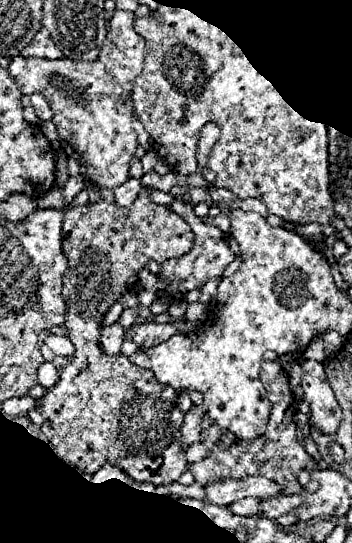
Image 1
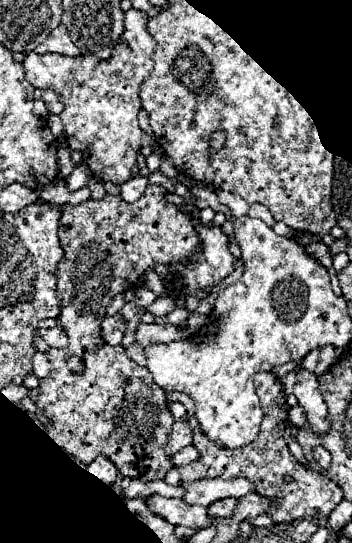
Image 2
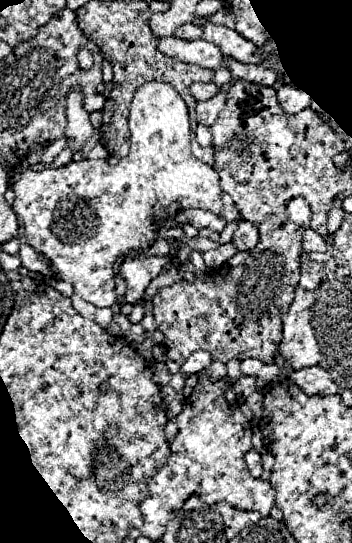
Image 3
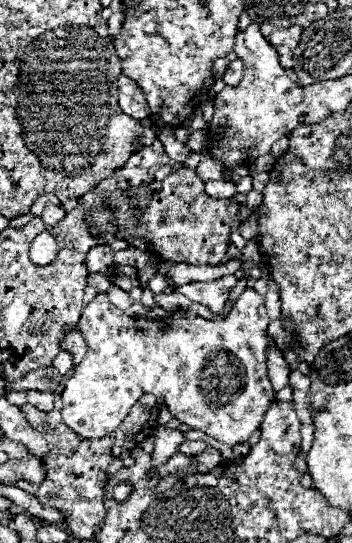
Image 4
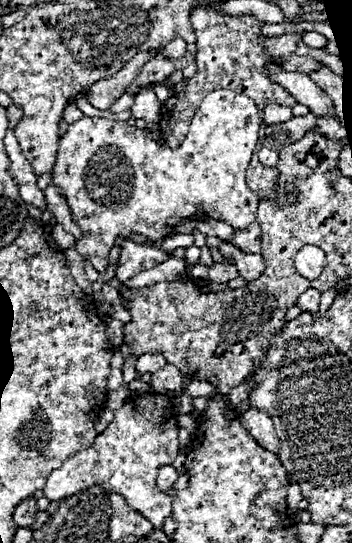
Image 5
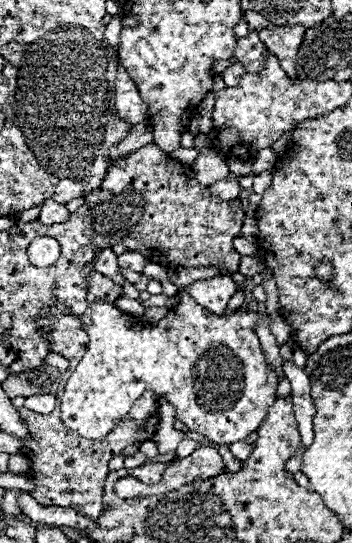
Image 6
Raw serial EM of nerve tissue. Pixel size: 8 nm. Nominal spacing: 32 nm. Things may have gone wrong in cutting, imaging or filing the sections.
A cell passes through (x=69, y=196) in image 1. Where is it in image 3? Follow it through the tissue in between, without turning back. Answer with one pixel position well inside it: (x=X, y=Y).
(x=243, y=387)

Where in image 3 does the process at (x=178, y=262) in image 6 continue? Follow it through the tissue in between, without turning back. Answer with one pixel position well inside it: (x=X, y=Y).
(x=265, y=157)

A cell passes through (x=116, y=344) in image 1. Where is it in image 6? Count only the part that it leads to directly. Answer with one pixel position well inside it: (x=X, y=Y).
(x=106, y=263)

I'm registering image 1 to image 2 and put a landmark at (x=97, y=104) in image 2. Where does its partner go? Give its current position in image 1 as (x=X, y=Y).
(x=88, y=107)

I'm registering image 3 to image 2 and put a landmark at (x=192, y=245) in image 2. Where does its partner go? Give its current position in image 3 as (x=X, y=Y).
(x=158, y=293)

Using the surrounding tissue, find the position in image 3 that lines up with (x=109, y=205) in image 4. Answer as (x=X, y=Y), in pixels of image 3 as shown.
(x=269, y=284)

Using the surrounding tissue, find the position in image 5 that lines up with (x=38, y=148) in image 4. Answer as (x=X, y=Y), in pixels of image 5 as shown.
(x=339, y=359)

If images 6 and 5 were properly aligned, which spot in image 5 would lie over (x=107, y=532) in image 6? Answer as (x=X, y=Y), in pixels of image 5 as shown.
(x=182, y=2)

